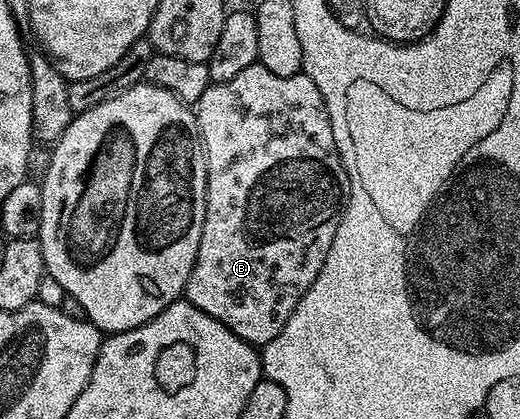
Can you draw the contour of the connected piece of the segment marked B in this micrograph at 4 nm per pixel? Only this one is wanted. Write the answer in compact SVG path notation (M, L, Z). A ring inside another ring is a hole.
M254 64L244 68L231 80L210 84L207 92L199 96L195 104L195 113L207 164L205 219L203 220L203 236L199 236L199 252L195 256L195 264L191 268L191 276L185 285L183 298L195 308L207 312L207 316L219 320L224 326L229 326L231 332L235 332L235 336L260 348L271 340L275 340L279 332L283 332L287 320L291 320L291 312L295 312L295 304L299 304L307 288L315 284L315 276L319 276L327 260L331 240L335 240L335 228L339 228L345 205L349 202L349 177L339 148L335 144L333 121L329 118L323 96L319 88L315 88L315 80L311 80L303 72L295 76L275 76L267 72L267 68Z

